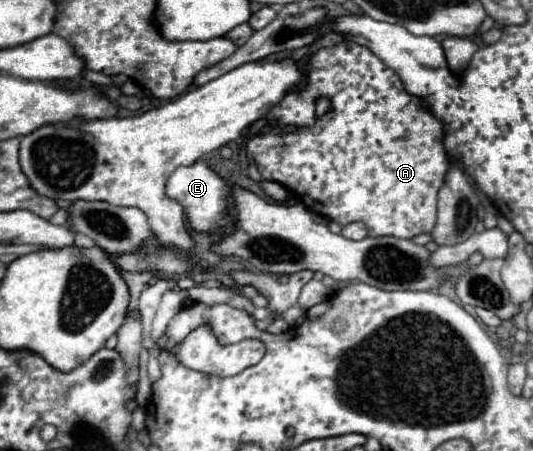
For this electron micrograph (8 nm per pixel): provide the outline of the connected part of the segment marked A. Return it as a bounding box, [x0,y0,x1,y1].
[246,41,450,239]

